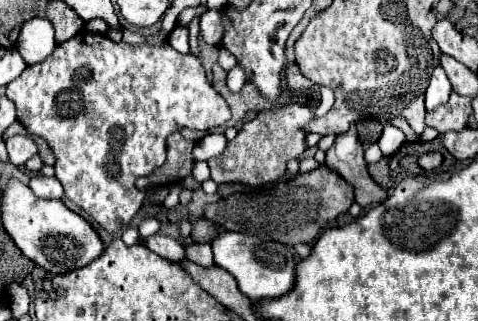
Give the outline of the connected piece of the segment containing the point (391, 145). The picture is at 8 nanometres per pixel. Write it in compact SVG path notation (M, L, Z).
M383 125L383 135L381 135L381 139L379 139L379 147L381 147L381 151L383 151L383 155L391 155L391 153L395 153L401 145L405 143L405 135L399 131L399 129L395 129L395 127L391 127L391 125Z

